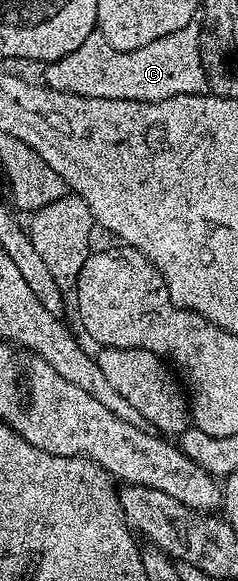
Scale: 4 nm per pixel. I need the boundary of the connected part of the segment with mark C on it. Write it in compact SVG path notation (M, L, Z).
M195 22L181 26L181 30L173 30L173 34L165 34L165 38L157 38L157 42L149 42L149 46L141 46L128 52L109 46L107 39L96 30L89 34L89 38L85 38L85 42L81 42L81 46L77 46L77 50L65 54L60 60L50 61L44 68L47 69L44 70L41 80L48 88L89 98L157 102L174 96L197 96L208 91L199 53L199 25Z

